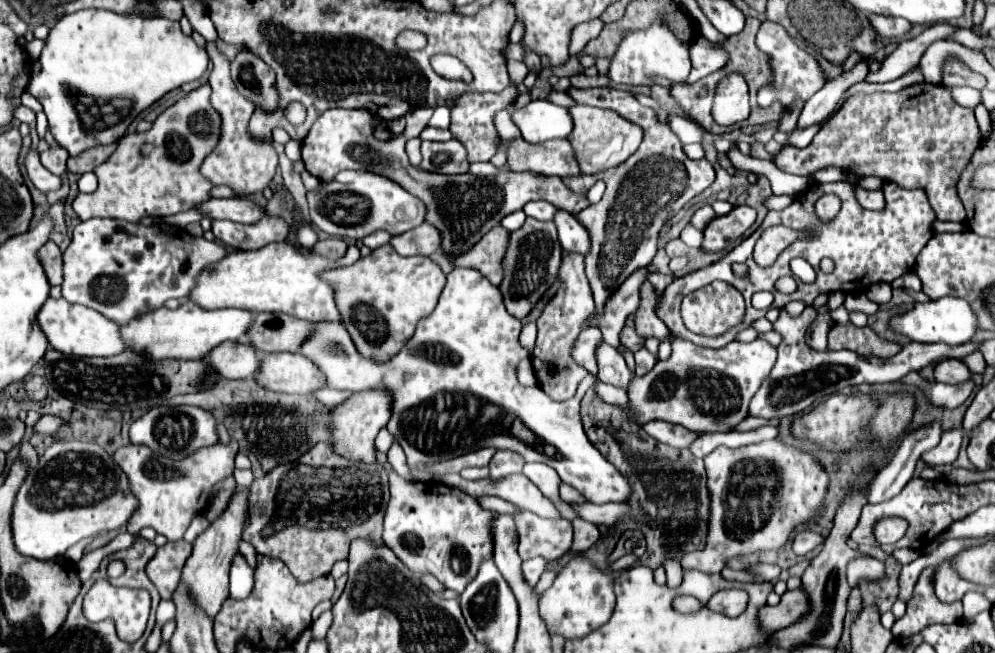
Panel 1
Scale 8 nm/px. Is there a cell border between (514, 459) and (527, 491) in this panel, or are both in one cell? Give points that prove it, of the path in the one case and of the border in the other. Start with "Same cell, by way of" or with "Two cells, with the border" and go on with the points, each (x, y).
Two cells, with the border (489, 476), (491, 477), (491, 480), (495, 481), (499, 480), (499, 478), (508, 475), (523, 474)

